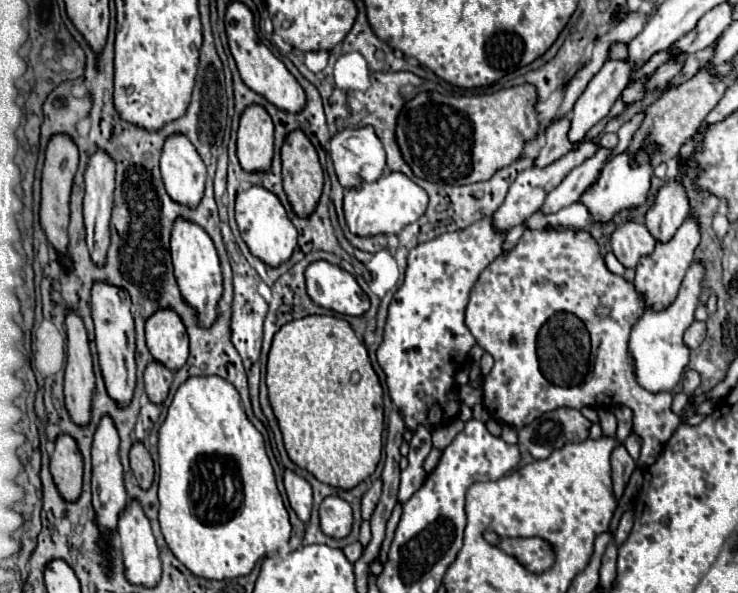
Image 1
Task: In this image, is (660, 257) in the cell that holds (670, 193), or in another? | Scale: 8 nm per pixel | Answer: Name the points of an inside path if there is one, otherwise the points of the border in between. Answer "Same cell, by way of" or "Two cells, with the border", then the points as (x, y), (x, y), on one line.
Two cells, with the border (657, 241), (669, 241), (678, 230), (678, 227), (686, 220), (689, 212), (691, 212)

